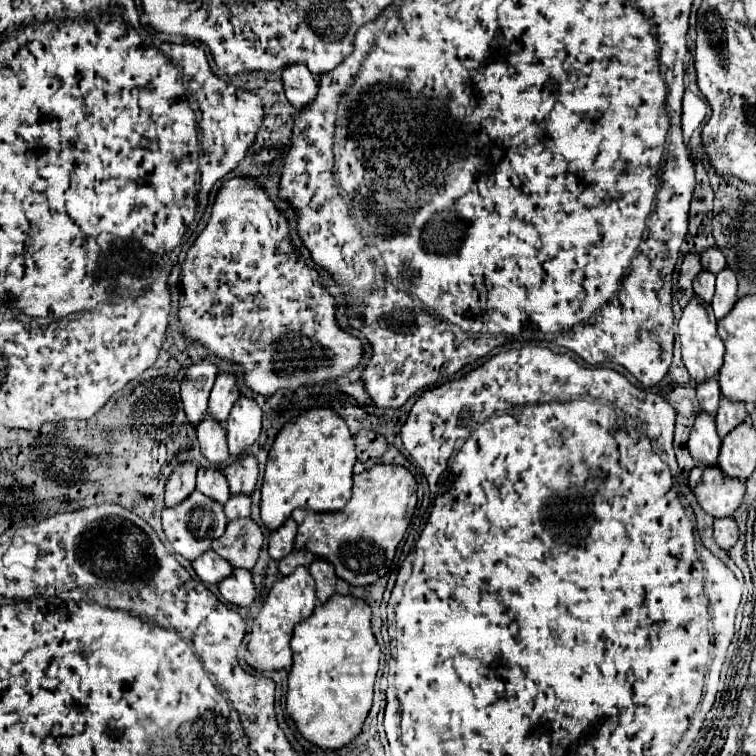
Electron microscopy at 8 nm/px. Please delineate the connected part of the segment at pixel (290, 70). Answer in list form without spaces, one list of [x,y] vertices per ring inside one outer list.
[[[289,64],[289,66],[283,68],[281,74],[283,74],[281,78],[283,78],[283,86],[285,86],[285,96],[297,110],[307,106],[315,98],[315,94],[317,94],[317,80],[307,70],[307,66],[303,66],[303,64]]]

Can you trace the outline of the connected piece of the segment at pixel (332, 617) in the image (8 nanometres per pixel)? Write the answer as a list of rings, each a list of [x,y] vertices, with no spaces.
[[[341,594],[331,596],[331,600],[327,600],[321,606],[315,606],[313,614],[295,626],[291,648],[293,648],[293,668],[289,672],[287,682],[287,710],[291,718],[295,720],[297,728],[309,742],[331,750],[347,746],[355,736],[361,734],[361,726],[371,708],[373,684],[381,656],[379,644],[371,630],[369,604],[355,596],[341,596]]]

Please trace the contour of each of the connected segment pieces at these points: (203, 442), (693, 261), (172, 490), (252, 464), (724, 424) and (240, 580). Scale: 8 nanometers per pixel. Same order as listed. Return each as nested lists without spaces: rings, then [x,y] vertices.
[[[205,414],[203,420],[197,424],[197,436],[199,436],[201,454],[211,464],[223,464],[223,462],[229,460],[227,432],[225,432],[225,428],[223,428],[223,424],[219,420]]]
[[[687,254],[683,258],[683,264],[681,264],[681,270],[679,270],[679,298],[681,298],[681,304],[689,302],[691,296],[693,296],[693,288],[691,288],[691,282],[693,278],[701,272],[701,262],[699,262],[699,256],[697,254]]]
[[[183,462],[171,472],[165,486],[165,506],[183,502],[195,490],[195,474],[197,466],[193,462]]]
[[[239,456],[231,464],[227,464],[223,472],[229,482],[231,494],[253,494],[259,474],[255,456]]]
[[[721,396],[719,402],[719,410],[717,410],[717,434],[723,438],[727,436],[727,432],[731,432],[731,428],[735,428],[735,424],[741,424],[747,416],[745,404],[743,402],[733,402],[725,396]]]
[[[233,568],[231,576],[219,584],[221,596],[239,608],[247,608],[255,600],[255,586],[251,580],[251,572],[245,568]]]

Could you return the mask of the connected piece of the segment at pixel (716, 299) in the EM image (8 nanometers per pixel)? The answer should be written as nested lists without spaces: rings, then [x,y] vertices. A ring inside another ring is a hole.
[[[723,268],[723,272],[717,274],[717,288],[711,300],[715,318],[721,320],[723,314],[727,314],[735,302],[737,302],[737,278],[729,268]]]

